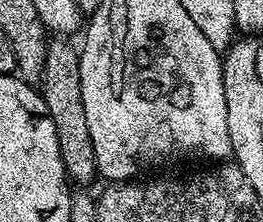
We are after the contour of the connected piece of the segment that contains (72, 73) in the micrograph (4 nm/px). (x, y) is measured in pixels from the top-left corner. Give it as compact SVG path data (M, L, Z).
M55 39L48 44L41 92L49 119L53 119L53 127L57 127L57 143L61 147L61 159L67 176L76 186L87 187L97 177L93 139L89 139L89 126L85 124L85 103L81 103L79 49L67 41L70 40Z

